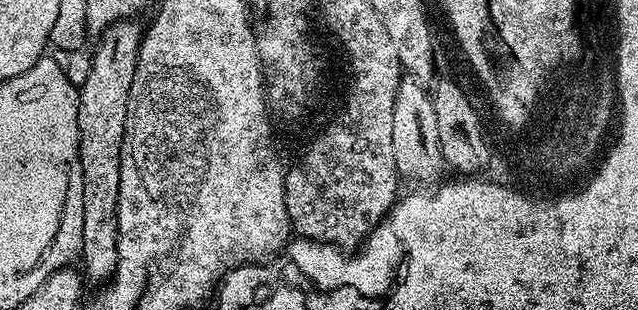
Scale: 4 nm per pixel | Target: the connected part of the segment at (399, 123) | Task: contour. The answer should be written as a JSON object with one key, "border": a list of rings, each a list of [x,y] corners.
{"border":[[[403,77],[396,89],[396,103],[392,109],[392,154],[396,156],[396,169],[403,180],[411,179],[414,185],[434,185],[443,178],[444,164],[440,145],[440,125],[436,117],[431,92],[426,91],[421,82],[413,77]]]}

